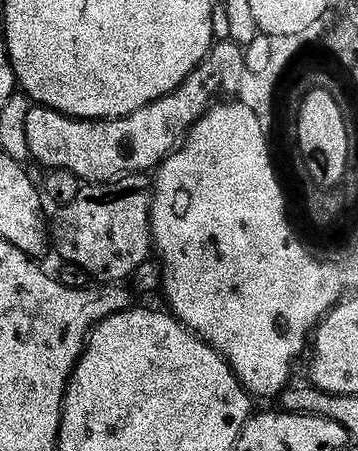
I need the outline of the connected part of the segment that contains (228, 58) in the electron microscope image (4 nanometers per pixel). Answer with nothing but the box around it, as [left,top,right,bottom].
[25,43,248,186]

